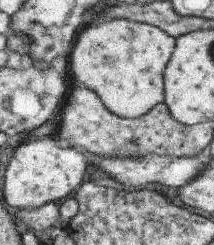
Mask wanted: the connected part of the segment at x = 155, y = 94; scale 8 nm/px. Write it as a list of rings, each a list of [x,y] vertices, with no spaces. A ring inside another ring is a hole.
[[[99,17],[87,25],[74,37],[73,49],[67,56],[68,67],[72,71],[73,84],[94,92],[101,104],[112,114],[124,119],[134,119],[164,99],[162,74],[173,52],[175,39],[160,28],[127,19],[105,19]]]

